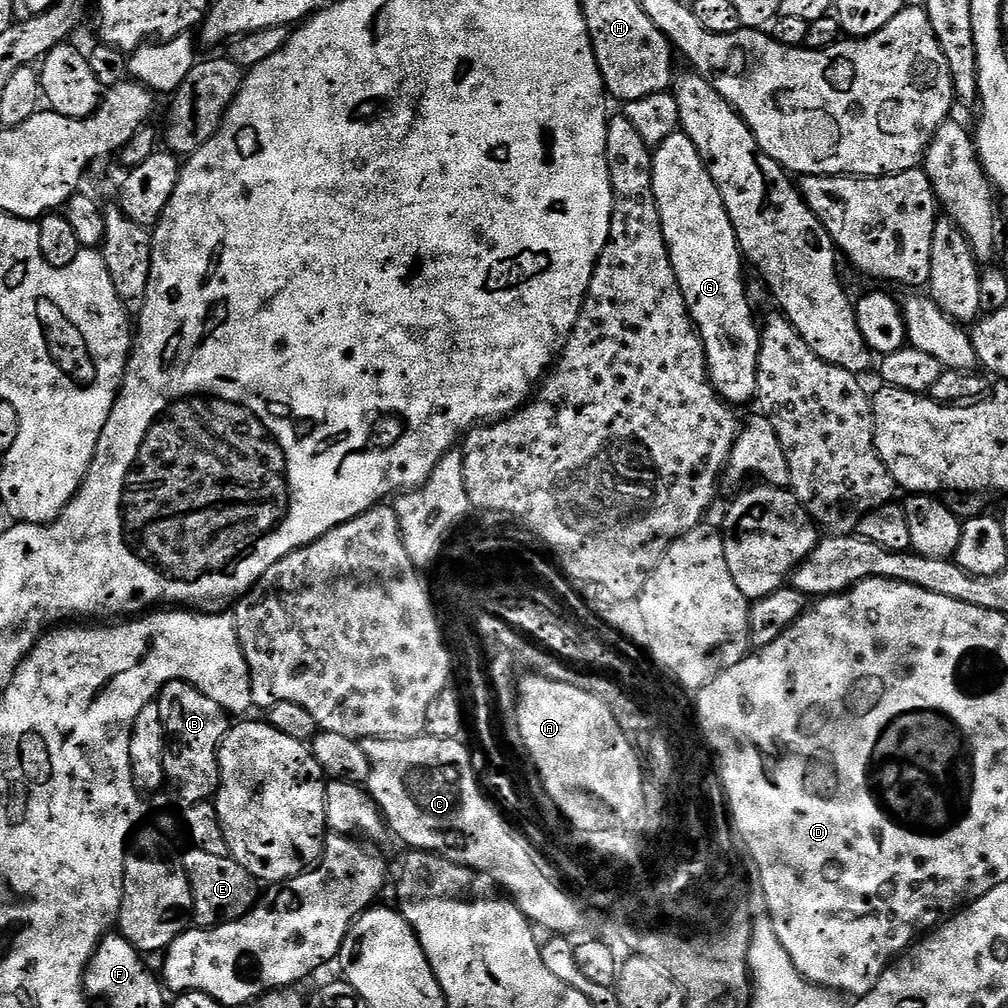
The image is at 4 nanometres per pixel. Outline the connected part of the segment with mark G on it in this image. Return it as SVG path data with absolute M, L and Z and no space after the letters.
M678 130L670 134L670 138L655 145L652 153L652 185L670 262L674 266L682 298L686 298L688 312L704 344L708 379L716 387L716 393L729 404L739 406L747 400L751 401L755 397L758 382L761 329L758 320L756 324L752 317L752 304L744 293L746 264L742 259L740 244L736 241L730 214L722 202L722 194L718 186L714 186L714 178L710 178L710 170L704 165L704 159L698 154L694 142L690 142L684 131Z

